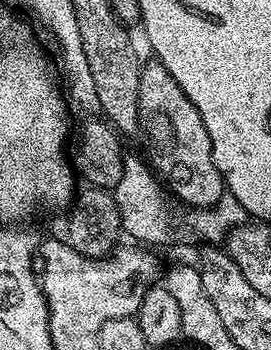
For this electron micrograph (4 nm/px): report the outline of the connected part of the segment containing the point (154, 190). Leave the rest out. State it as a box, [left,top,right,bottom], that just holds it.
[111,154,247,246]

